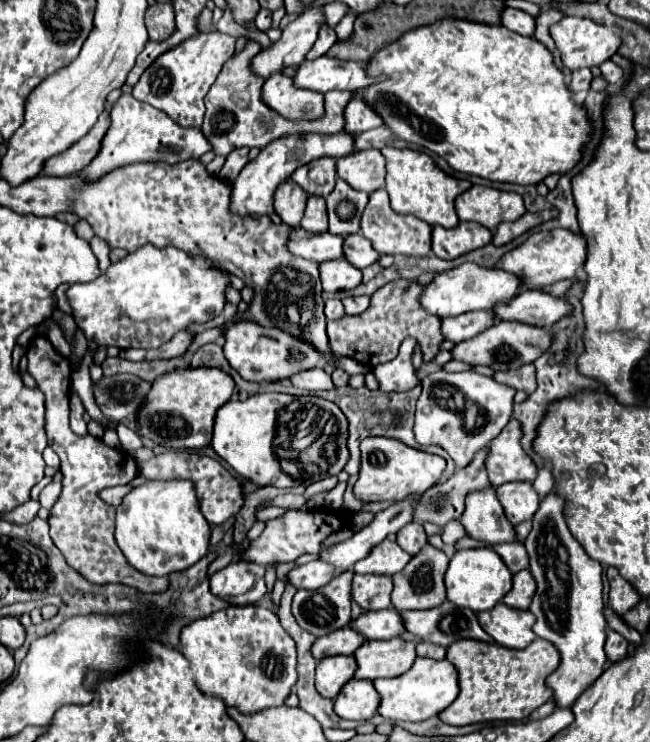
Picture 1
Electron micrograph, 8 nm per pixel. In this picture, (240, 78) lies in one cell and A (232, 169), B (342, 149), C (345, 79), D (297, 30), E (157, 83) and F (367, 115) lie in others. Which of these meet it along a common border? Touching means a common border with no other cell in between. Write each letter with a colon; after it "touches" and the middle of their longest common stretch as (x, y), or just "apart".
A: touches (237, 148)
B: touches (302, 134)
C: touches (338, 89)
D: touches (251, 70)
E: touches (211, 86)
F: touches (343, 114)

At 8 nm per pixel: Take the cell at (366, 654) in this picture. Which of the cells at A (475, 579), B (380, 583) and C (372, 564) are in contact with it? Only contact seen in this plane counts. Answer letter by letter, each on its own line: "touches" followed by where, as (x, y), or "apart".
A: apart
B: apart
C: apart

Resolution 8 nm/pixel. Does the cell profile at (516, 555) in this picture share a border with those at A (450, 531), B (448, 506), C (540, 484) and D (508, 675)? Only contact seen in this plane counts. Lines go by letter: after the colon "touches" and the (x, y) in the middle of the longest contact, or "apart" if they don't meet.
A: apart
B: apart
C: apart
D: apart

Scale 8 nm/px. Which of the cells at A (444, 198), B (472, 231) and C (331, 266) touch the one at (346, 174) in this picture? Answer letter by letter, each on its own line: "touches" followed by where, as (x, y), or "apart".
A: touches (385, 166)
B: apart
C: apart

